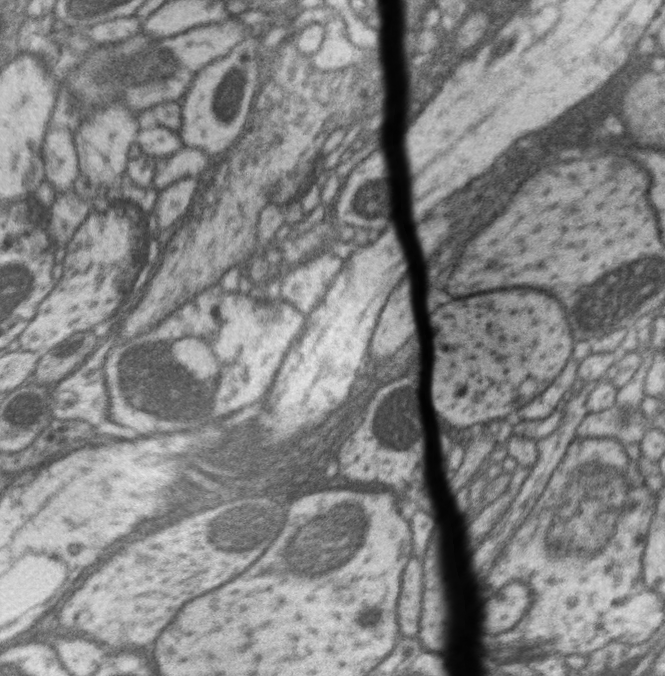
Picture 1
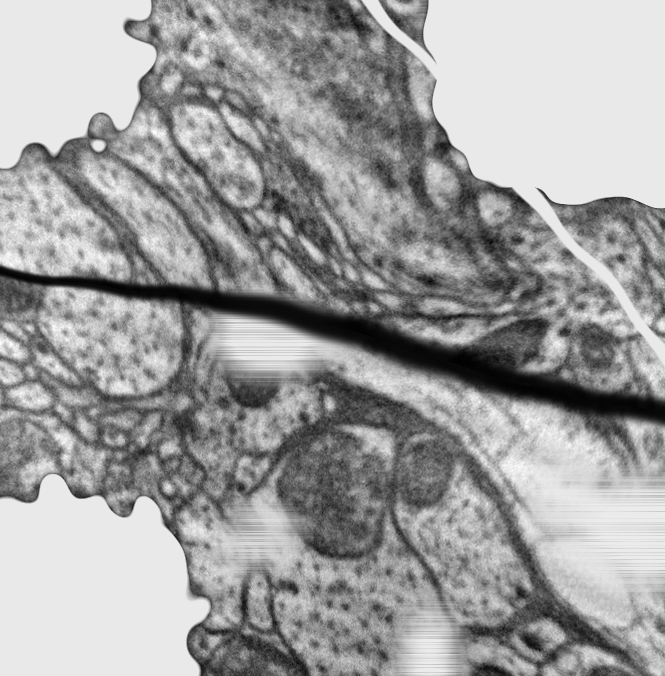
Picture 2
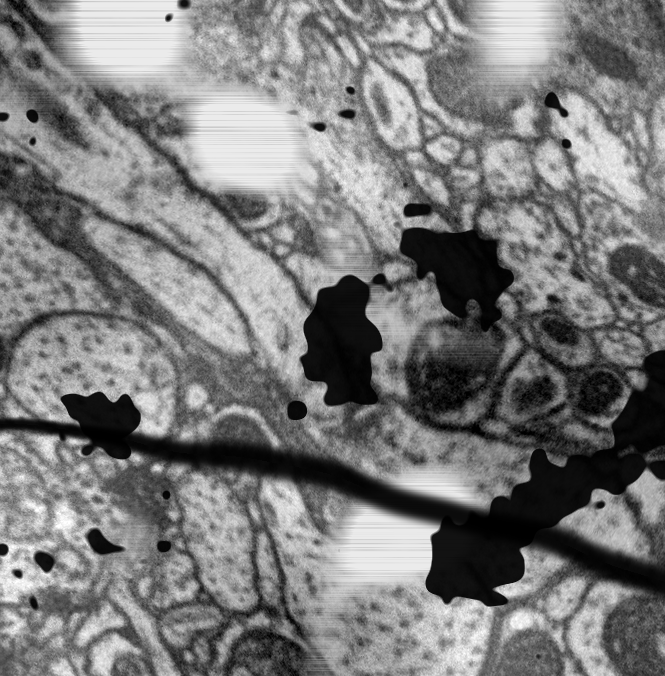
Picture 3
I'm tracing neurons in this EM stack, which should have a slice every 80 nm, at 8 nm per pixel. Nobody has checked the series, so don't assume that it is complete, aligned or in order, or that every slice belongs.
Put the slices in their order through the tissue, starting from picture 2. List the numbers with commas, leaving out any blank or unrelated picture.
2, 3, 1

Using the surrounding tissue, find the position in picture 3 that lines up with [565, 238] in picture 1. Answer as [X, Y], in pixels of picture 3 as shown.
[8, 278]

